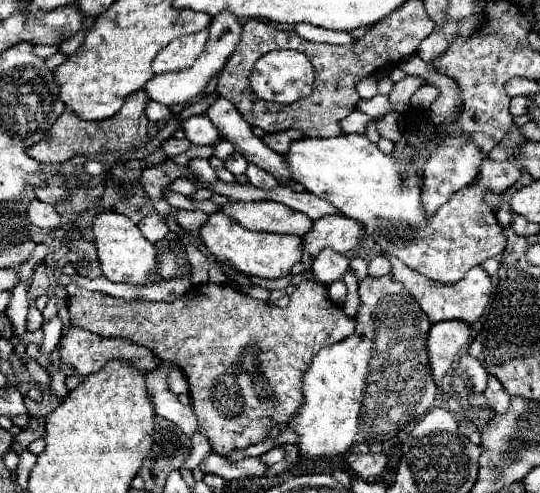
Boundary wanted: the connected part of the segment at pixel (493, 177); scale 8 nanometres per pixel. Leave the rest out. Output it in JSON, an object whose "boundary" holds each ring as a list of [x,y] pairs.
{"boundary":[[[341,134],[335,138],[303,138],[295,140],[289,148],[289,152],[283,156],[289,164],[291,176],[305,186],[307,192],[313,192],[319,198],[331,200],[333,206],[337,206],[347,218],[357,220],[367,236],[387,254],[403,260],[409,268],[421,272],[423,276],[453,284],[463,278],[463,274],[485,262],[487,258],[493,258],[505,250],[505,236],[503,226],[497,222],[495,212],[491,206],[487,206],[485,196],[487,194],[501,194],[509,186],[513,186],[521,178],[521,168],[515,164],[515,160],[493,160],[485,156],[479,168],[479,176],[473,180],[473,184],[461,188],[451,196],[447,204],[443,204],[433,216],[427,216],[421,206],[421,188],[423,178],[413,166],[409,158],[397,158],[391,154],[383,154],[377,144],[369,142],[365,134]]]}

